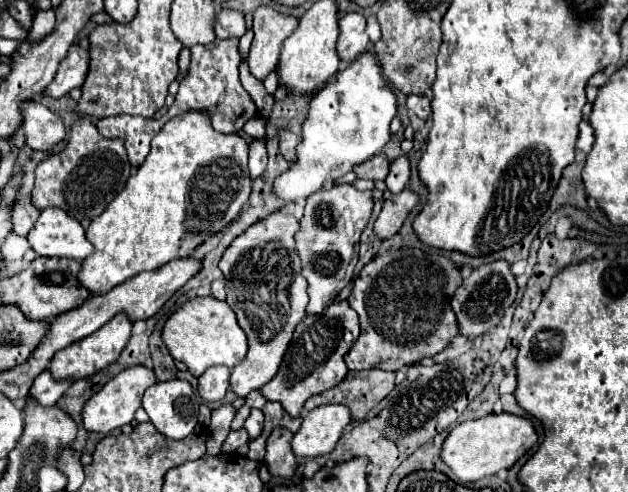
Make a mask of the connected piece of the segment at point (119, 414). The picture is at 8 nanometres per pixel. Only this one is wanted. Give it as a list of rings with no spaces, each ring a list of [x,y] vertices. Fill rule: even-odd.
[[[131,366],[117,374],[113,380],[109,380],[97,394],[93,394],[87,404],[83,406],[83,426],[87,432],[101,432],[109,434],[115,428],[121,428],[125,424],[131,424],[135,410],[141,406],[143,392],[157,382],[155,372],[145,368],[145,366]]]

